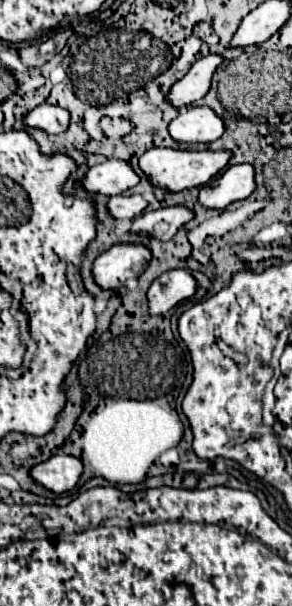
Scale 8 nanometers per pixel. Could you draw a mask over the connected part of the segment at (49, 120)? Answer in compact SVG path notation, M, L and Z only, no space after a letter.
M41 104L23 116L23 124L27 128L37 128L47 134L61 134L69 126L69 112L59 106Z

